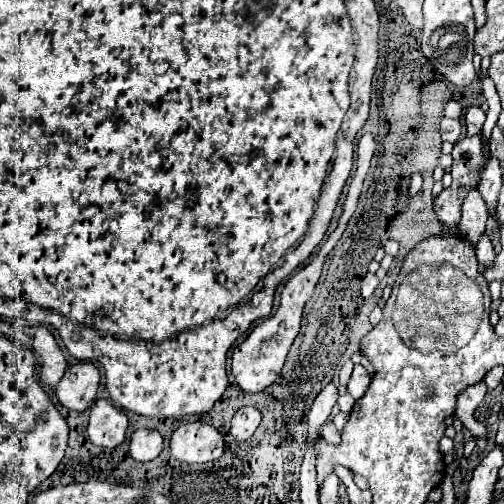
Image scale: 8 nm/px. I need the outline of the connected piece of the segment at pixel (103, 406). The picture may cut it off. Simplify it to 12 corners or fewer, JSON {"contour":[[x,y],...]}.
{"contour":[[106,399],[90,409],[88,437],[100,447],[126,439],[128,417]]}

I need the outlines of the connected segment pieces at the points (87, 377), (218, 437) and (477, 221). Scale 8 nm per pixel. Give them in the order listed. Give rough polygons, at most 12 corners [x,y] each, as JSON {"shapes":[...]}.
{"shapes":[[[94,363],[70,365],[56,385],[66,409],[86,411],[96,399]],[[184,423],[170,453],[186,463],[216,461],[224,437],[212,425]],[[470,191],[458,229],[474,249],[486,231],[488,209],[478,191]]]}

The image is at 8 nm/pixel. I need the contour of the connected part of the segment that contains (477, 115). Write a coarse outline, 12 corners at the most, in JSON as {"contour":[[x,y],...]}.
{"contour":[[470,107],[466,117],[466,135],[478,135],[484,119],[484,111]]}

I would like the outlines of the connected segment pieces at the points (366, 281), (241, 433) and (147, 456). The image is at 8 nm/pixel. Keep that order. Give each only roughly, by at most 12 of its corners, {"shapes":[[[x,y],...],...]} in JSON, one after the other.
{"shapes":[[[368,273],[362,279],[362,297],[372,297],[378,277]],[[240,407],[230,435],[246,441],[260,425],[256,407]],[[138,429],[130,441],[136,461],[152,461],[164,449],[158,431]]]}

